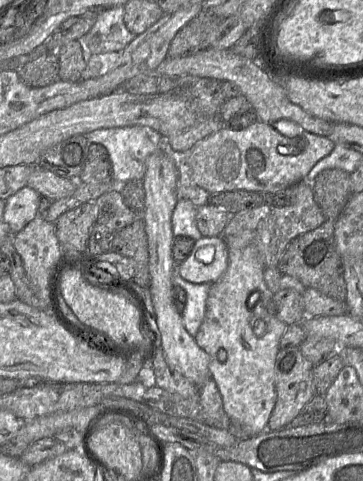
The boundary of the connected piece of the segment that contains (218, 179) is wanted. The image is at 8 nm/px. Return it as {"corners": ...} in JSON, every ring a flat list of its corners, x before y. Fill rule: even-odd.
{"corners":[[259,120,244,129,224,125,188,152,179,153,185,154,193,182,209,194,234,190,262,194,281,192,304,179,335,145,329,137,304,131,291,121,268,124]]}

